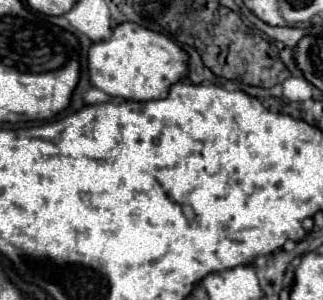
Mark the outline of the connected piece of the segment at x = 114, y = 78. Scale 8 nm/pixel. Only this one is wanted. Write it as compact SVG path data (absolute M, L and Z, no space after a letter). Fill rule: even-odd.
M121 23L113 29L111 39L93 43L89 49L91 83L109 93L131 101L151 101L167 97L169 87L185 77L189 55L167 35L145 29L137 23Z

